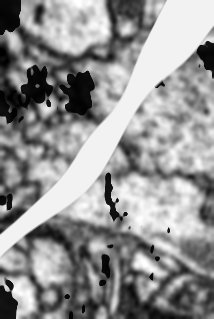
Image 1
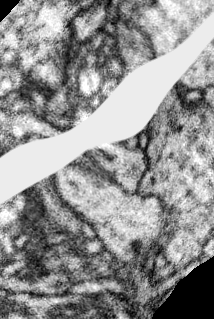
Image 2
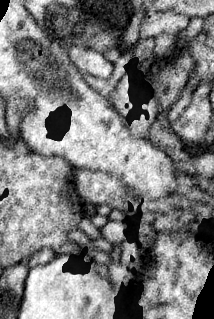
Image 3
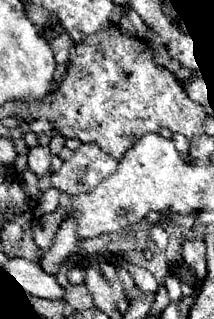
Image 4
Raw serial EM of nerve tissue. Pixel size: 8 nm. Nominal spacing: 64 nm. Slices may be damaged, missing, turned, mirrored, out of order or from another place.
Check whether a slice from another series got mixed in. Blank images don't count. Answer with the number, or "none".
none

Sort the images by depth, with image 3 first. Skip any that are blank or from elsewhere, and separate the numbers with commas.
3, 1, 4, 2

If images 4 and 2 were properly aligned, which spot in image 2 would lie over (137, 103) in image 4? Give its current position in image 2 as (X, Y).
(193, 191)

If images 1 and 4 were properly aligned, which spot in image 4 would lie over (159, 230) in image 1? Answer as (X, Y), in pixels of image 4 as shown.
(169, 197)

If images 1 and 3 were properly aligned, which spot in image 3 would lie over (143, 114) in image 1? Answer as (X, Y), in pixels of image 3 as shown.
(44, 210)

